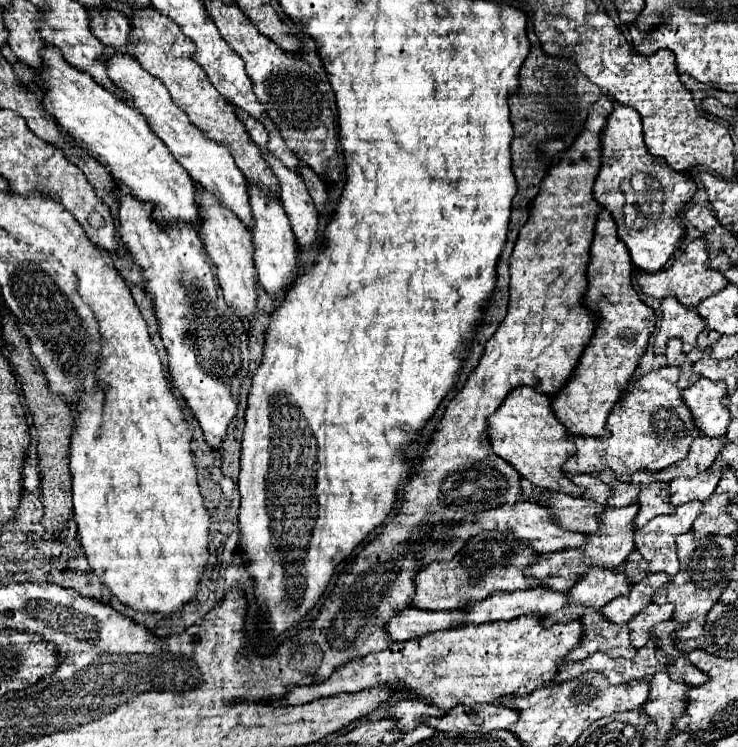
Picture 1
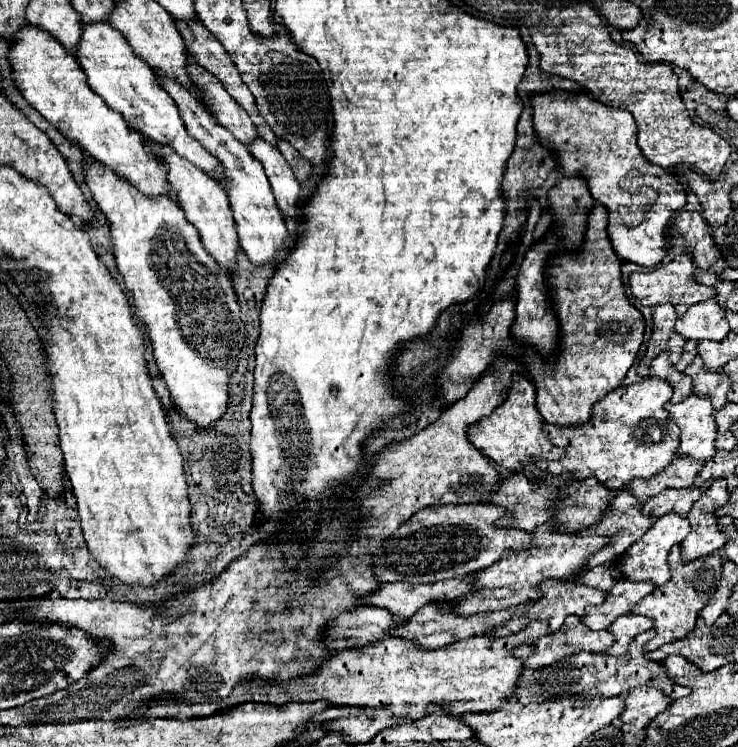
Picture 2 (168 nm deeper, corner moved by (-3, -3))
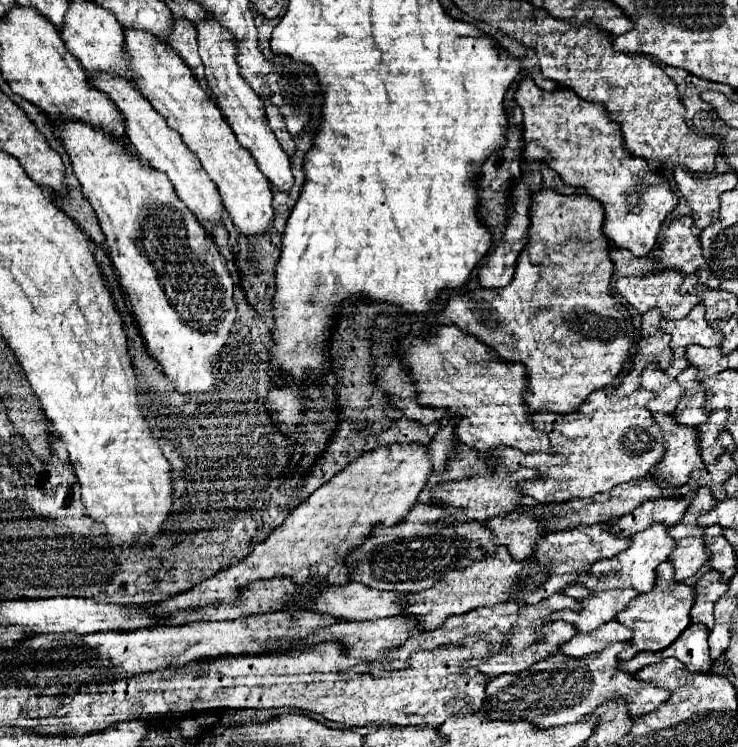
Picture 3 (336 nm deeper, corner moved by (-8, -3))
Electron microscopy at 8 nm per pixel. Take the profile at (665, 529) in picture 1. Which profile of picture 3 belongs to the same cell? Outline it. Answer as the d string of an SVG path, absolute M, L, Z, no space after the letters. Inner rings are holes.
M650 525L648 529L634 533L630 539L630 547L612 557L612 559L602 559L590 565L586 571L580 573L578 585L590 589L590 591L606 591L606 589L634 589L638 593L648 593L656 581L656 567L668 559L668 553L676 547L676 541L668 537L668 527L664 525Z

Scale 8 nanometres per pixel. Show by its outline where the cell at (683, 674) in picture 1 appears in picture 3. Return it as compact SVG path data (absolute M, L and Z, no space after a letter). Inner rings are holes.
M612 643L604 651L590 653L580 659L550 655L528 667L524 673L490 679L486 685L486 701L482 711L488 719L528 721L538 729L576 723L612 699L624 699L632 719L652 713L668 699L668 691L656 689L656 685L648 685L646 681L636 681L630 673L620 673L618 653L626 647L630 647L630 643Z

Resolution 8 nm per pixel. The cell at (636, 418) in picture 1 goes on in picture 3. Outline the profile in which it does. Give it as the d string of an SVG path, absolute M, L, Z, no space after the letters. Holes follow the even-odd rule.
M600 389L600 391L590 393L588 399L574 413L556 415L552 411L532 411L530 423L536 429L548 433L550 451L522 455L520 451L498 447L486 453L488 465L490 467L502 465L506 471L518 471L520 467L534 467L540 477L534 481L524 481L518 487L522 495L534 497L536 503L566 503L574 497L592 497L596 493L604 493L616 487L618 483L646 477L648 469L652 469L652 465L656 465L656 461L660 461L660 457L664 455L664 439L660 439L660 427L656 425L652 413L648 413L646 409L650 399L652 399L652 393L648 393L646 389L634 391L628 397L618 397L610 389Z

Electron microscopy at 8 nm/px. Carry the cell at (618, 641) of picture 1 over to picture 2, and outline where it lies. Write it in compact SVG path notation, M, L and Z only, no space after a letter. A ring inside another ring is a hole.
M569 615L557 633L549 637L541 637L537 641L535 653L531 651L529 645L523 645L515 651L515 655L523 657L525 667L541 669L555 661L561 661L563 657L569 657L581 651L603 653L613 643L615 643L615 637L609 631L591 631L581 621L581 617Z

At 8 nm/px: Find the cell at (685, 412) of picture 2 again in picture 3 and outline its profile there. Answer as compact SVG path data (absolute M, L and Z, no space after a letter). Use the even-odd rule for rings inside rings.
M654 415L656 425L662 429L662 439L666 441L666 451L660 463L650 471L650 477L662 487L680 487L690 479L694 469L702 469L700 453L696 447L696 431L684 425L676 425L672 415Z

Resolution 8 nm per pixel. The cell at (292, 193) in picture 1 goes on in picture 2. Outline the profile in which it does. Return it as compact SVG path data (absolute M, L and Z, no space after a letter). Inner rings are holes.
M257 139L255 143L251 143L249 147L251 155L261 161L271 189L275 193L277 205L285 215L295 215L297 213L297 201L299 201L299 191L301 185L295 179L289 163L285 161L285 157L281 155L281 151L277 147L267 145L263 139Z

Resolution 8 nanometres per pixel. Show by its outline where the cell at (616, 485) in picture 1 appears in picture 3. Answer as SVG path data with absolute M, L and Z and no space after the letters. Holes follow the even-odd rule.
M506 513L504 517L488 519L486 527L494 537L494 545L504 545L514 561L524 561L532 555L536 541L540 539L538 525L528 513Z

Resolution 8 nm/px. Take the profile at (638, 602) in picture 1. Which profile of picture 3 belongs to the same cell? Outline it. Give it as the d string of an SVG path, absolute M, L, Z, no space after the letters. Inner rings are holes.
M614 589L614 591L600 591L580 599L580 611L556 611L548 617L548 621L566 621L574 625L578 631L592 631L602 623L614 619L618 611L622 611L628 601L632 601L638 593L634 589Z

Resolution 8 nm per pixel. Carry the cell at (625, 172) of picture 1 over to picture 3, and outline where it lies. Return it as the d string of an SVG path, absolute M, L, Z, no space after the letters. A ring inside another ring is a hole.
M524 77L520 81L518 93L514 95L516 103L524 111L524 121L522 121L522 137L524 137L524 167L522 167L522 177L520 181L526 181L526 187L530 187L530 193L542 189L542 173L538 167L538 161L544 161L550 169L554 169L562 181L570 187L582 187L590 197L602 203L604 207L604 235L610 239L612 245L624 247L632 251L636 257L646 257L652 247L656 245L658 239L658 229L668 217L668 213L678 205L678 197L670 189L668 181L648 165L644 159L630 157L624 149L624 141L620 137L618 125L608 117L606 109L598 103L588 103L580 99L574 91L570 89L556 89L552 93L542 91L532 77Z

